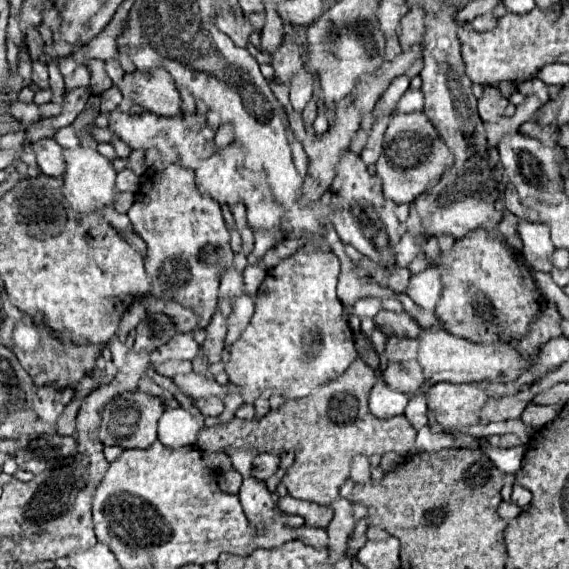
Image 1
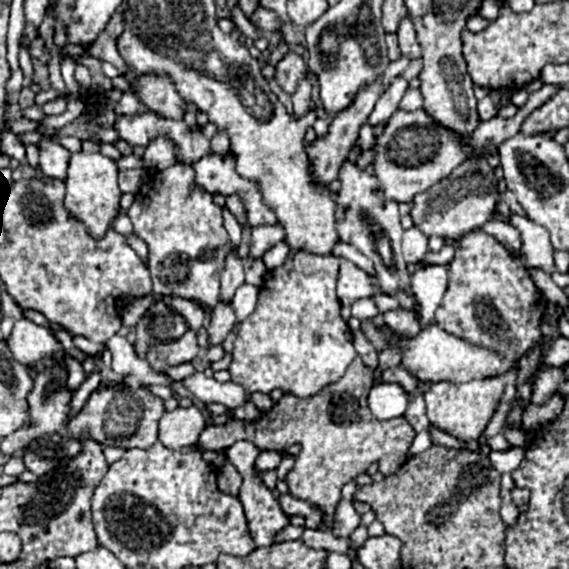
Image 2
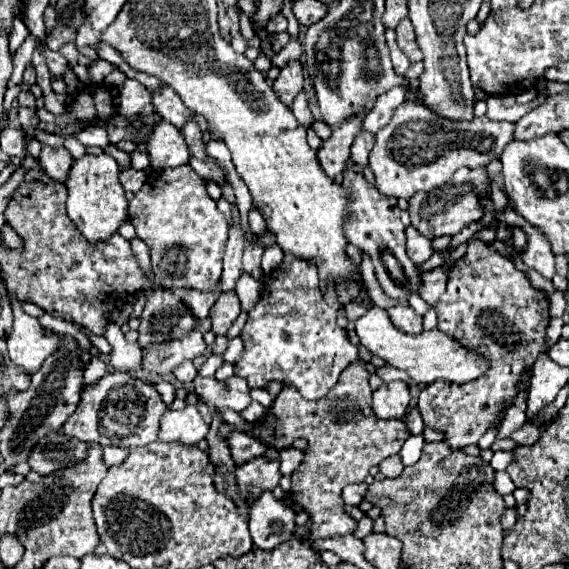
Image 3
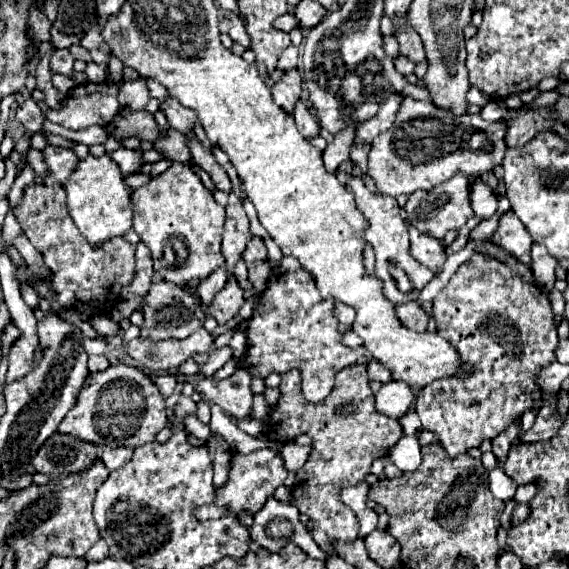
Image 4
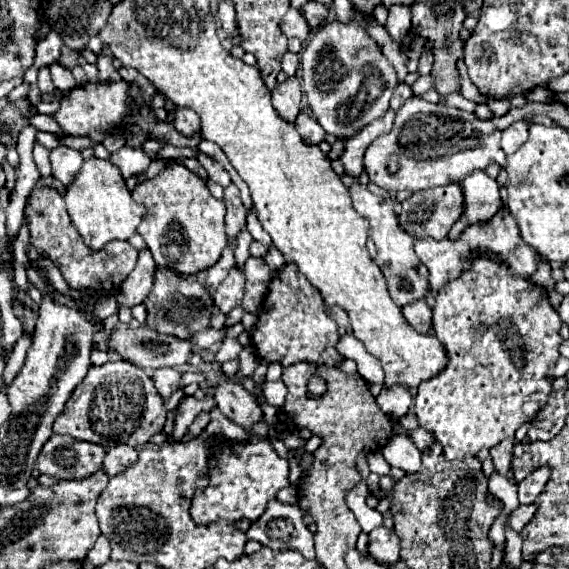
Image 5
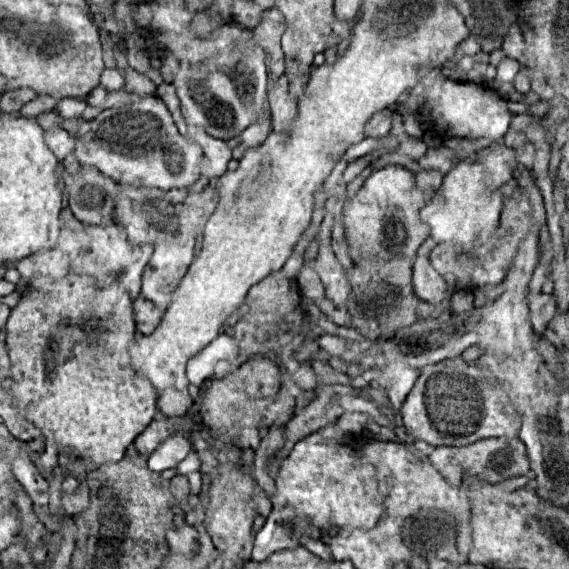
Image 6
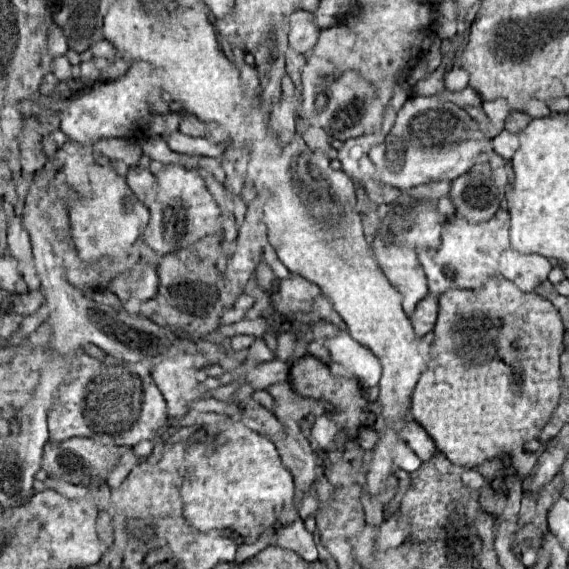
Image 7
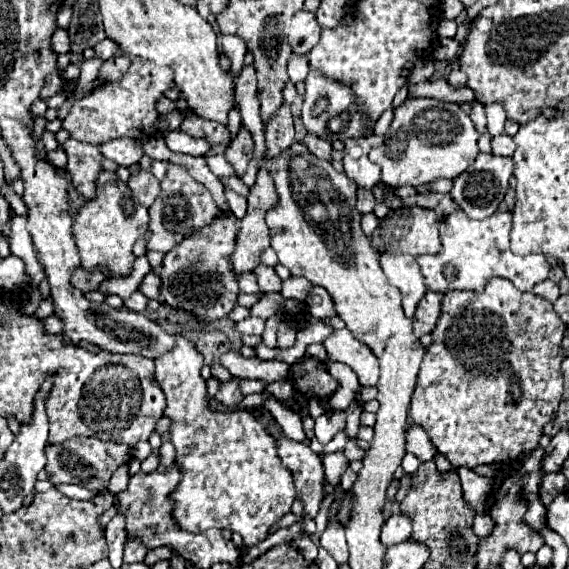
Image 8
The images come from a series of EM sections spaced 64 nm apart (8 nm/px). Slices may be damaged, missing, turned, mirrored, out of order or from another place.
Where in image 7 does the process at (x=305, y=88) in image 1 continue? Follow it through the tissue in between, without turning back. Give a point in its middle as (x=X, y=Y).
(x=318, y=141)

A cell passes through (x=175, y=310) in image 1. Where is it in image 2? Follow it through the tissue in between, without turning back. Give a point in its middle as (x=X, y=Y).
(x=194, y=314)

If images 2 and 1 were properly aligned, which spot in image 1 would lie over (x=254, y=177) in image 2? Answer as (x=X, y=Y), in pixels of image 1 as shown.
(x=254, y=177)

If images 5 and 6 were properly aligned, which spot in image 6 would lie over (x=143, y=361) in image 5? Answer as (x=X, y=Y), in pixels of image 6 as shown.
(x=425, y=361)

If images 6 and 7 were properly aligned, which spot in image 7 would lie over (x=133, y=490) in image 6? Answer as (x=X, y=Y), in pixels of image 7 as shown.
(x=435, y=490)

